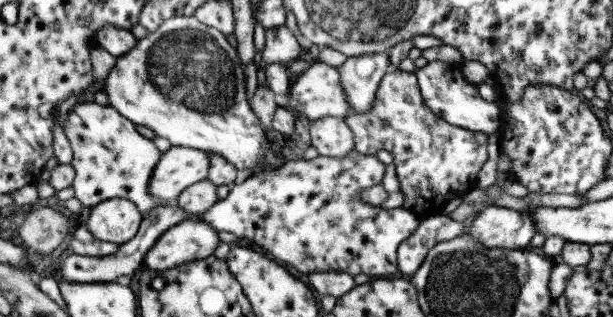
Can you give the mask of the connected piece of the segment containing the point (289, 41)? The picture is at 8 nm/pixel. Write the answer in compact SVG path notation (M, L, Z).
M284 26L264 30L264 44L261 51L261 62L257 67L256 81L258 86L265 85L264 66L278 62L288 65L303 51L293 34Z

